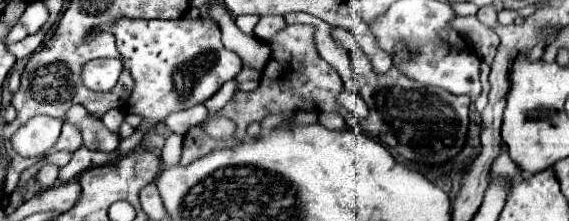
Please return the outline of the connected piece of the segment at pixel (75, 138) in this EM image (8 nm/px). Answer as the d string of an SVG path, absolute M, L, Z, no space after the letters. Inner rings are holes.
M63 123L63 131L61 131L61 135L59 135L59 141L55 143L53 151L49 151L49 153L55 153L55 151L69 151L69 153L73 153L73 151L77 151L81 145L83 145L83 143L81 143L81 133L77 131L77 127Z

